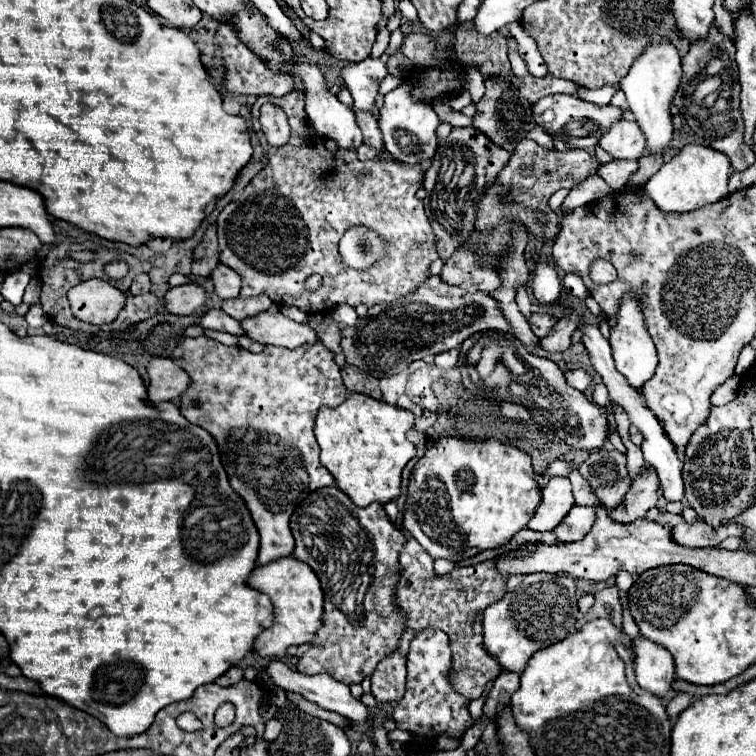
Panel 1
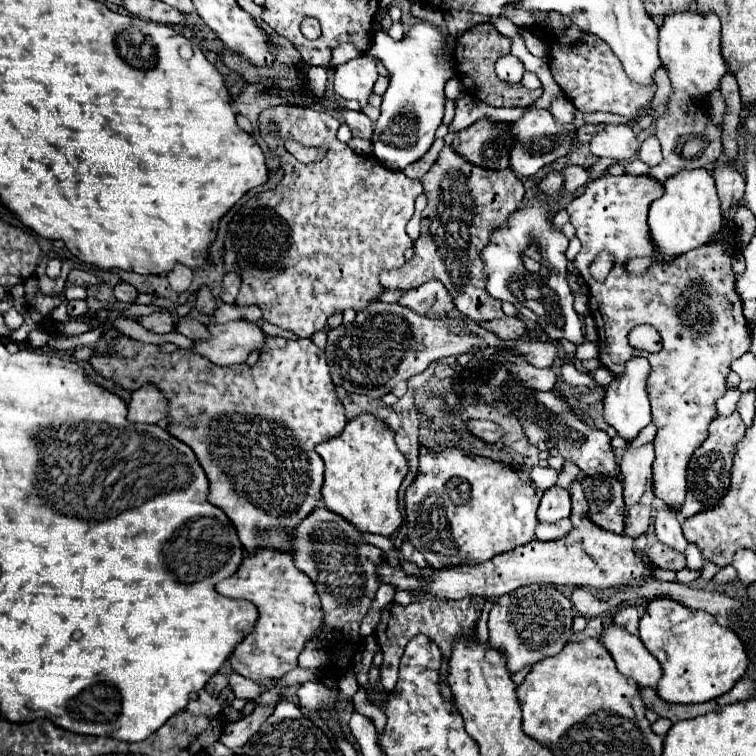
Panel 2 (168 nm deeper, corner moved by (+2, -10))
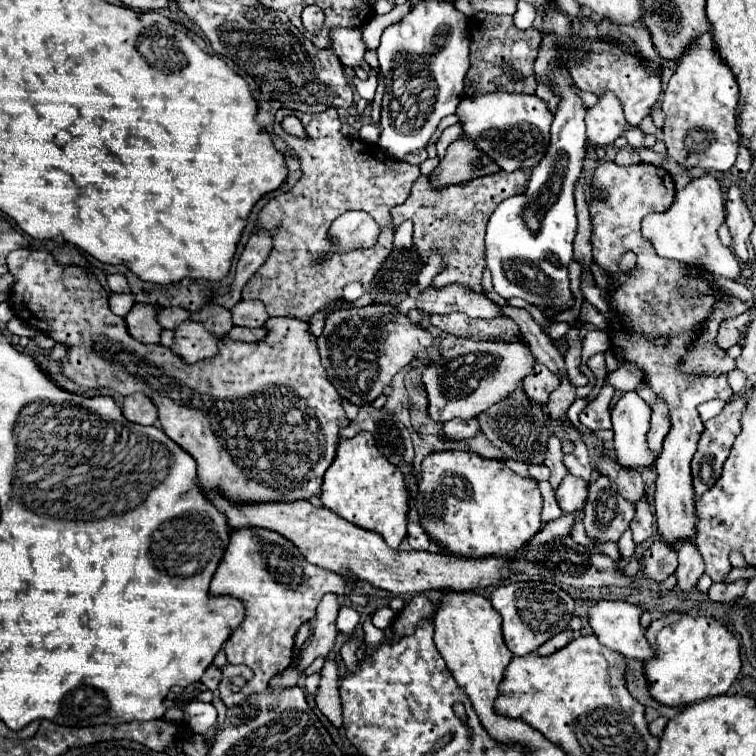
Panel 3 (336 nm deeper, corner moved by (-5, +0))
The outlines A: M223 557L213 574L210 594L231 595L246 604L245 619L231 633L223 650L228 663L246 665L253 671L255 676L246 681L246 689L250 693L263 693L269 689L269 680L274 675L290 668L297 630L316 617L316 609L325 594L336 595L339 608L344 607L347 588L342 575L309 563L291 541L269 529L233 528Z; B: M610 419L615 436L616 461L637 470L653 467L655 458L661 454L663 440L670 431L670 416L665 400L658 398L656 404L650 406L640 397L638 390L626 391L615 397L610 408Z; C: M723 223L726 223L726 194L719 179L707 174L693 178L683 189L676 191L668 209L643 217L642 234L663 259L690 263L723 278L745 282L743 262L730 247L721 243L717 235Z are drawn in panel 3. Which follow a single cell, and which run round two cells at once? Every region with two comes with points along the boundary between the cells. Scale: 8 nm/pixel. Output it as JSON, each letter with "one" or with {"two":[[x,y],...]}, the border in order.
{"A":"one","B":{"two":[[651,406],[650,427],[646,432],[645,438],[647,448],[654,458]]},"C":"one"}

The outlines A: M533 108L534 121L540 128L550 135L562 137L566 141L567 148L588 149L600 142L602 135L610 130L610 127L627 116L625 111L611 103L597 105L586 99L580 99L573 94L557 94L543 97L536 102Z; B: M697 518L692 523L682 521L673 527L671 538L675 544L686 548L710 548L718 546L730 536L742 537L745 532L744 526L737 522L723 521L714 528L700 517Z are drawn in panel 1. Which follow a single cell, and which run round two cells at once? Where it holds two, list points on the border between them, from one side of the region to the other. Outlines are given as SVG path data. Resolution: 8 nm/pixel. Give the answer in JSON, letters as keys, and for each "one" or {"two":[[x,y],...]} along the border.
{"A":"one","B":"one"}

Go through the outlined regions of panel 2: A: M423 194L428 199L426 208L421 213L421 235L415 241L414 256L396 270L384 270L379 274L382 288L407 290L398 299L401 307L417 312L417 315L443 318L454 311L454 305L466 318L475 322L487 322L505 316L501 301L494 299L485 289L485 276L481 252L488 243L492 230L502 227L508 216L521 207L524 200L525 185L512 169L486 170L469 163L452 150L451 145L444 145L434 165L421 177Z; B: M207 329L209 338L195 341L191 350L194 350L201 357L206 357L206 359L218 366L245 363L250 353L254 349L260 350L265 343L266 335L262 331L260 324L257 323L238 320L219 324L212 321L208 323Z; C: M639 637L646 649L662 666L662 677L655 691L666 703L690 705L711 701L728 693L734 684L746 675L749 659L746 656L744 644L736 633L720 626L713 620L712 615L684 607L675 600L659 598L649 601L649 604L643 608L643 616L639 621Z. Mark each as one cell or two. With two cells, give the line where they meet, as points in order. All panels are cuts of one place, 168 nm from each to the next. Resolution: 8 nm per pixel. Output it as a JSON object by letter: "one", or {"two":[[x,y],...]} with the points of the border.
{"A":{"two":[[407,290],[435,278],[446,288],[455,304]]},"B":"one","C":"one"}

